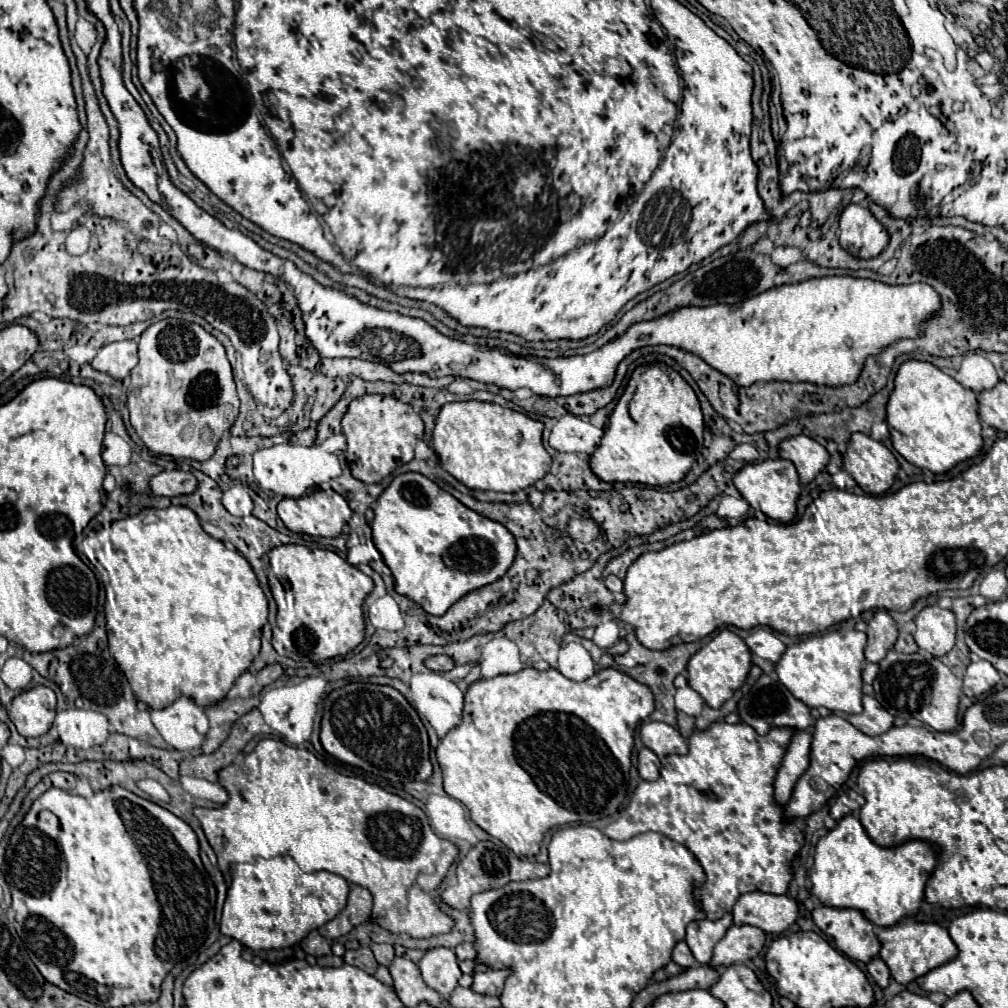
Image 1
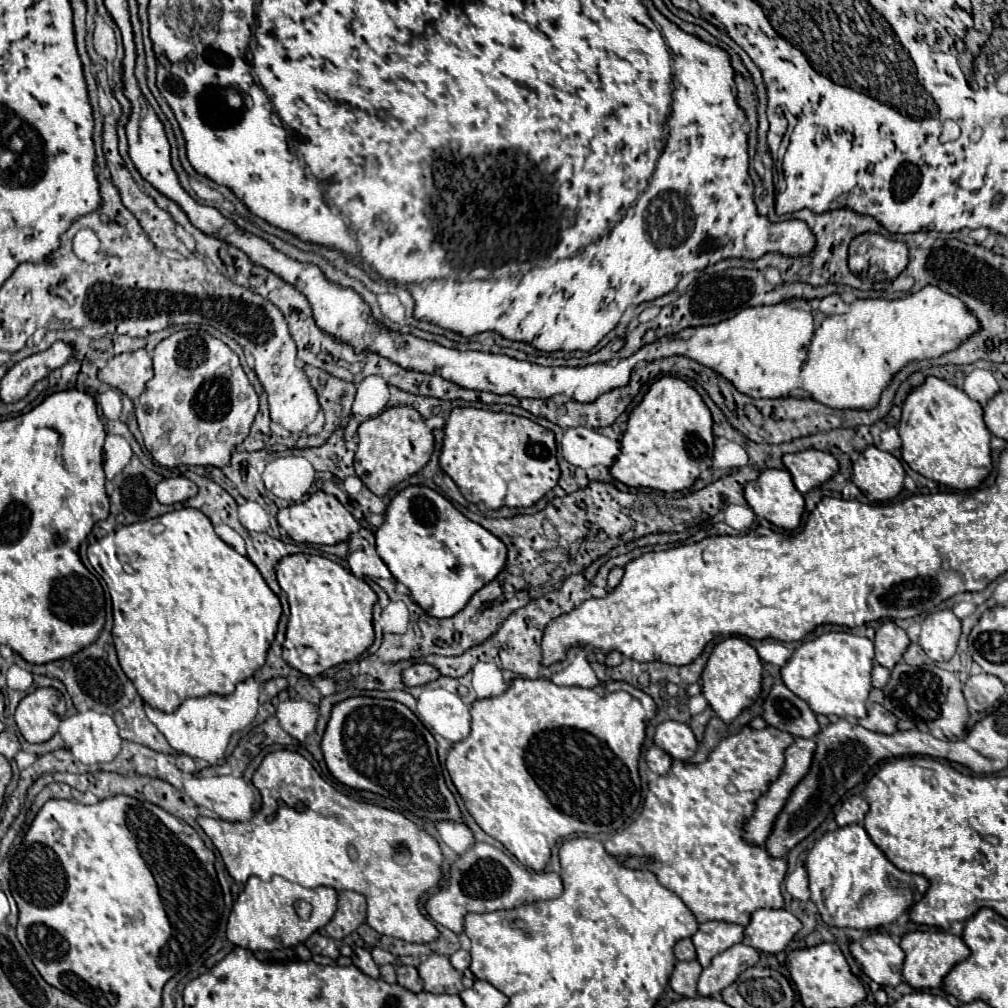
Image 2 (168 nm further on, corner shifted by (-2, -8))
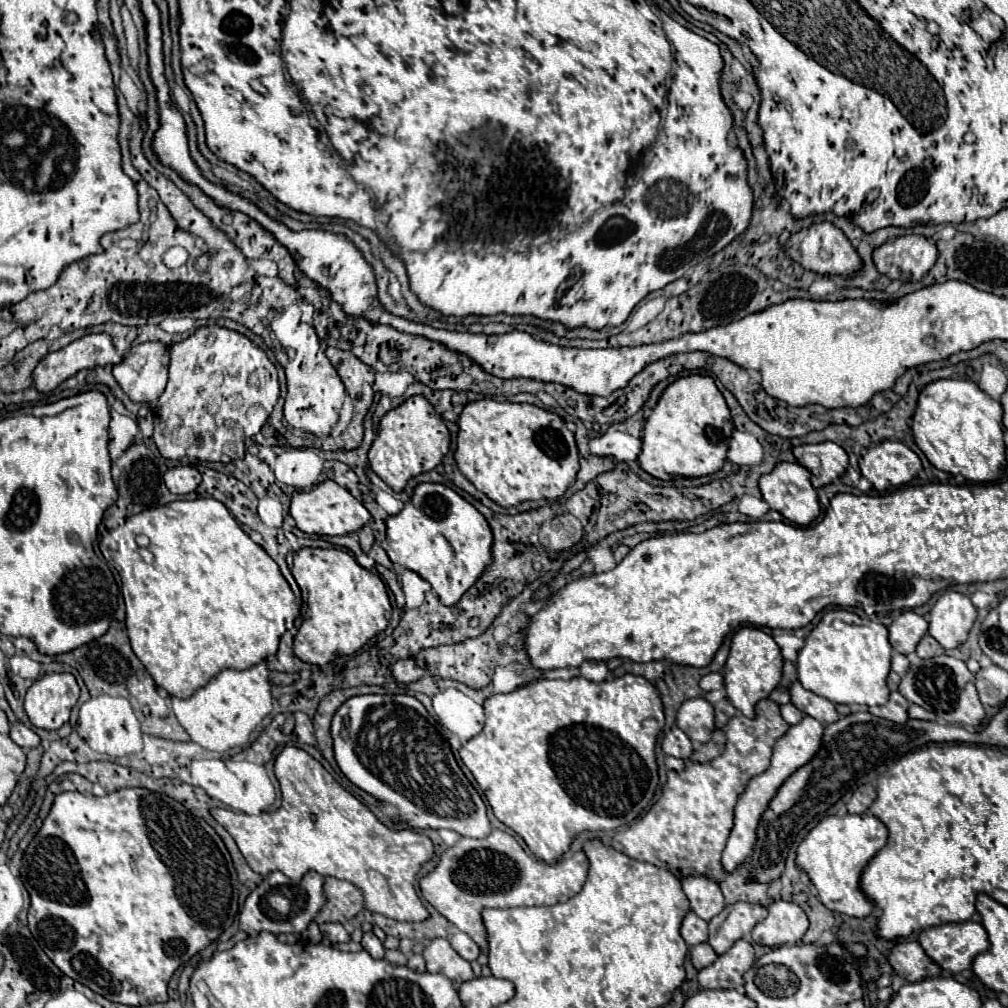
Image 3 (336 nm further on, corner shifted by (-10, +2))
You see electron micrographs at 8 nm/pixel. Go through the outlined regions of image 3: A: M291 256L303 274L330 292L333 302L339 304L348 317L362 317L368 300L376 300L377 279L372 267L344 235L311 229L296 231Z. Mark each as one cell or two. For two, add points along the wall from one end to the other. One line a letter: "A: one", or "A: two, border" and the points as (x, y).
A: one

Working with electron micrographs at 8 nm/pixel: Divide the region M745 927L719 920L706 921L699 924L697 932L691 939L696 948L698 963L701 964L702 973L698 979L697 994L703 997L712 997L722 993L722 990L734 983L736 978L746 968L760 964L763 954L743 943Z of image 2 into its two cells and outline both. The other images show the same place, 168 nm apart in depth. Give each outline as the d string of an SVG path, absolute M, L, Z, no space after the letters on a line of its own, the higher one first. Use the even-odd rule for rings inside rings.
M713 920L699 924L697 932L691 937L698 963L702 968L710 966L717 954L734 944L743 943L744 932L744 926L731 922Z
M744 943L734 944L726 951L717 954L710 966L702 968L698 979L697 994L712 997L734 983L746 968L760 964L763 954Z

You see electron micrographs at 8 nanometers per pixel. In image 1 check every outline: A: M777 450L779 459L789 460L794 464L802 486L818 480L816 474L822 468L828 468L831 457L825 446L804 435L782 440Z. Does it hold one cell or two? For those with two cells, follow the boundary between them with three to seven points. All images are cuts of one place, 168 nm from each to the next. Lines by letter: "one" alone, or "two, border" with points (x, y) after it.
A: one

